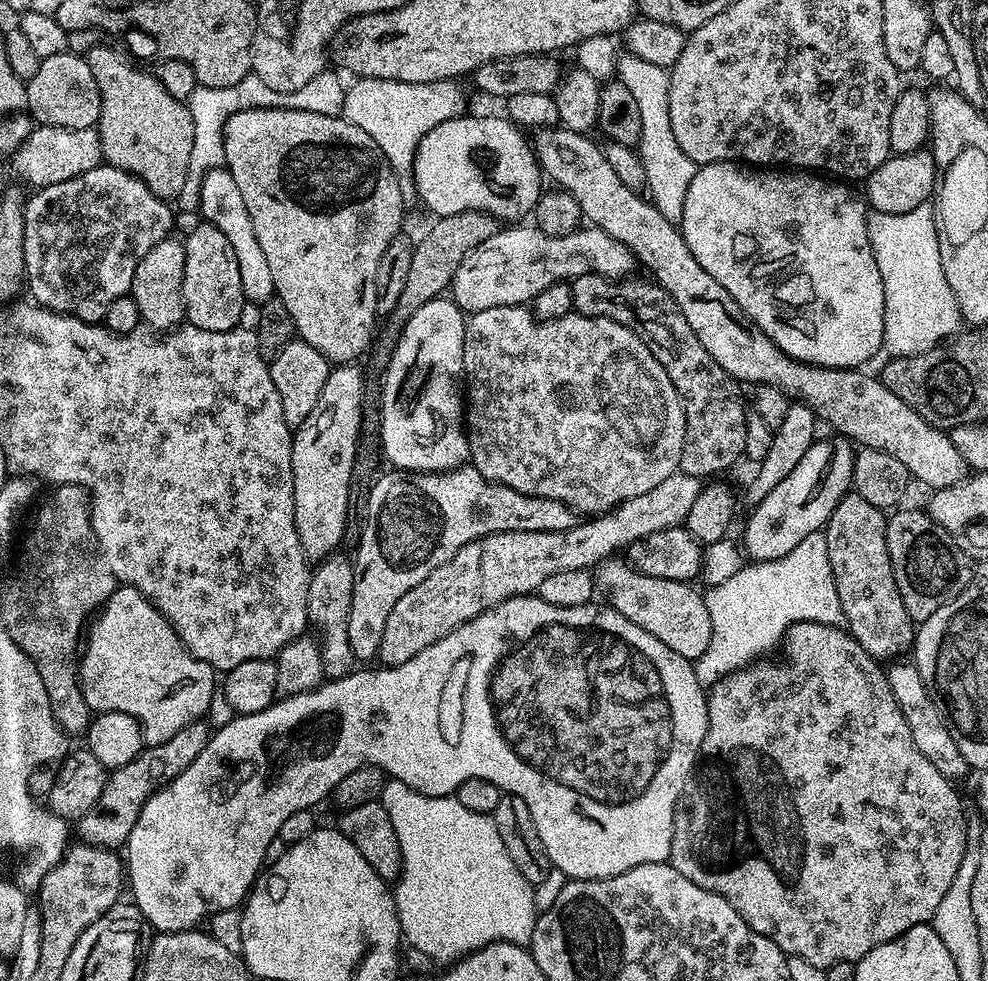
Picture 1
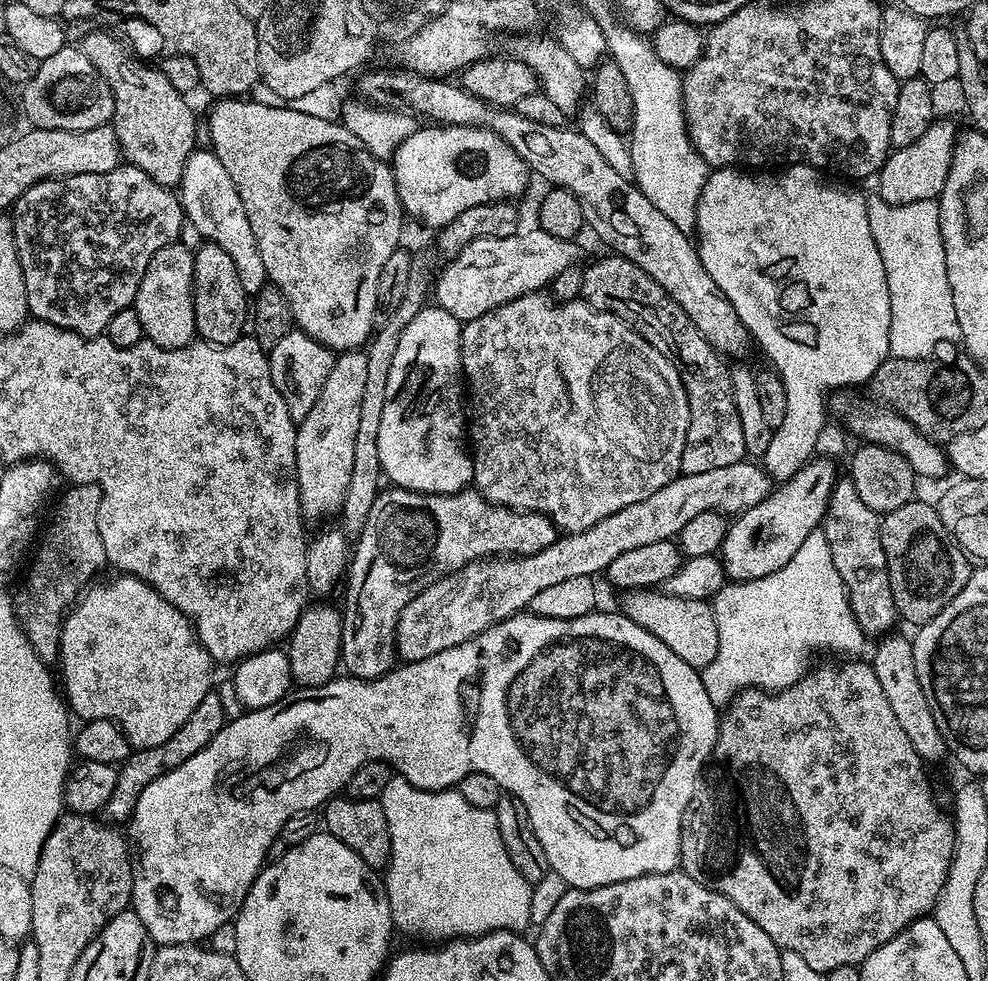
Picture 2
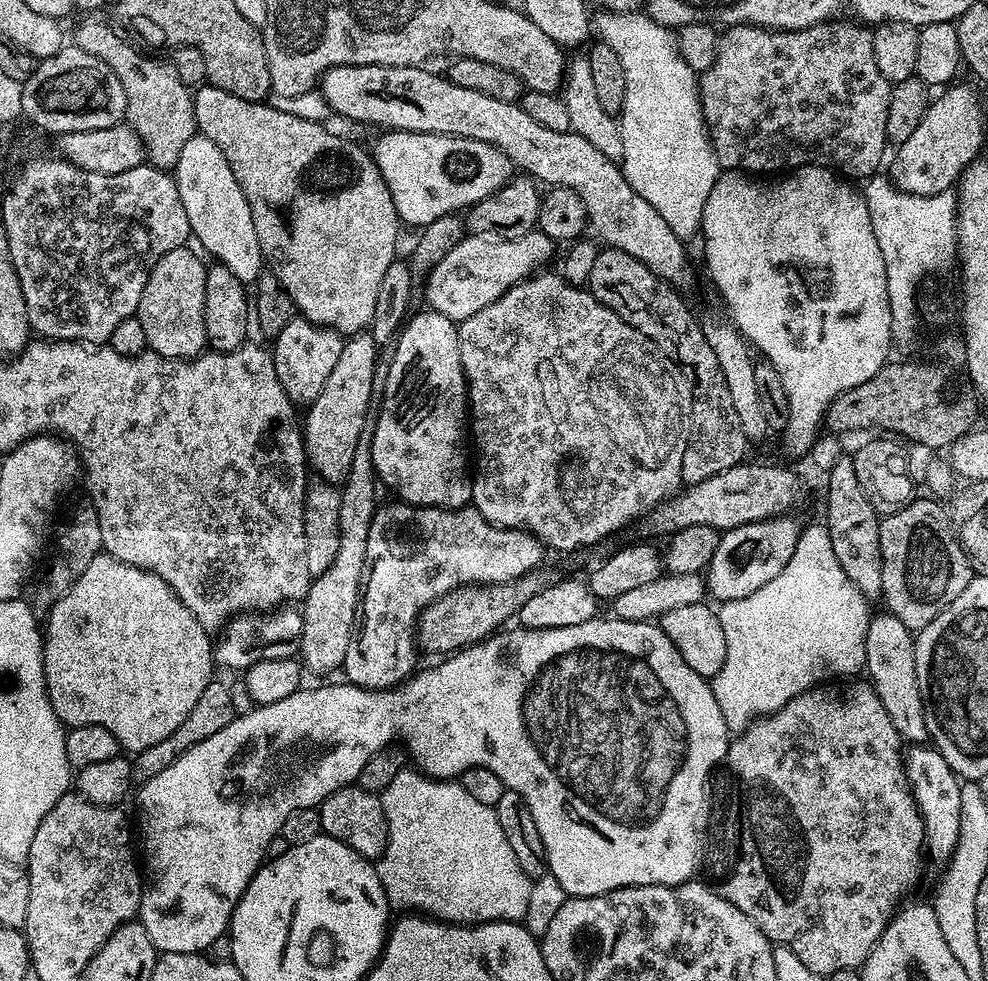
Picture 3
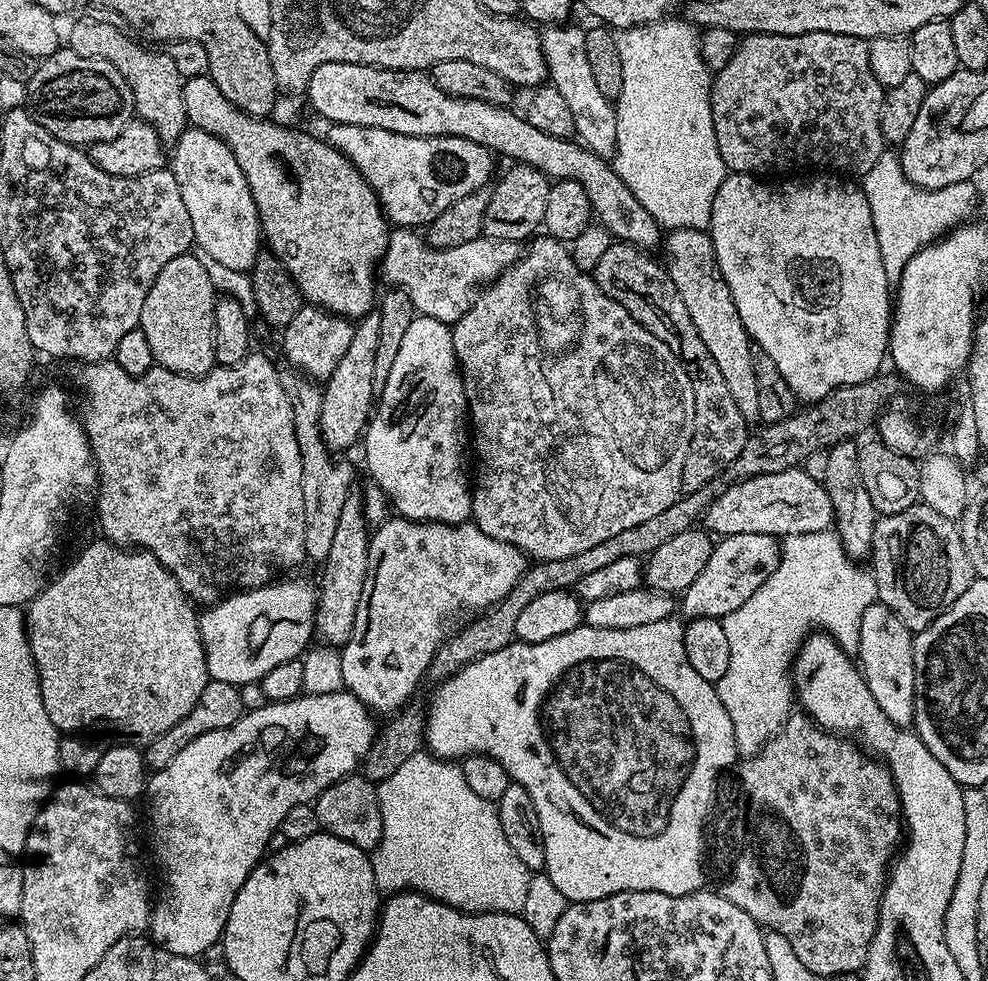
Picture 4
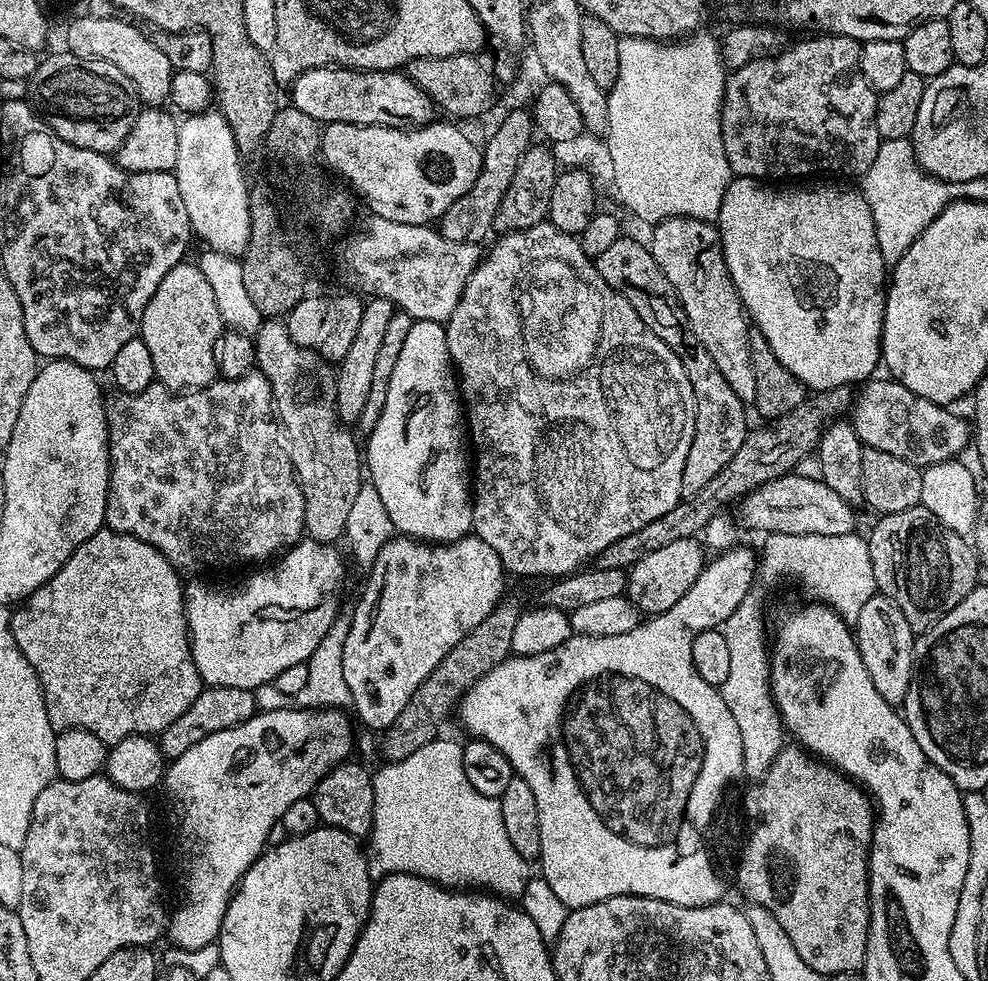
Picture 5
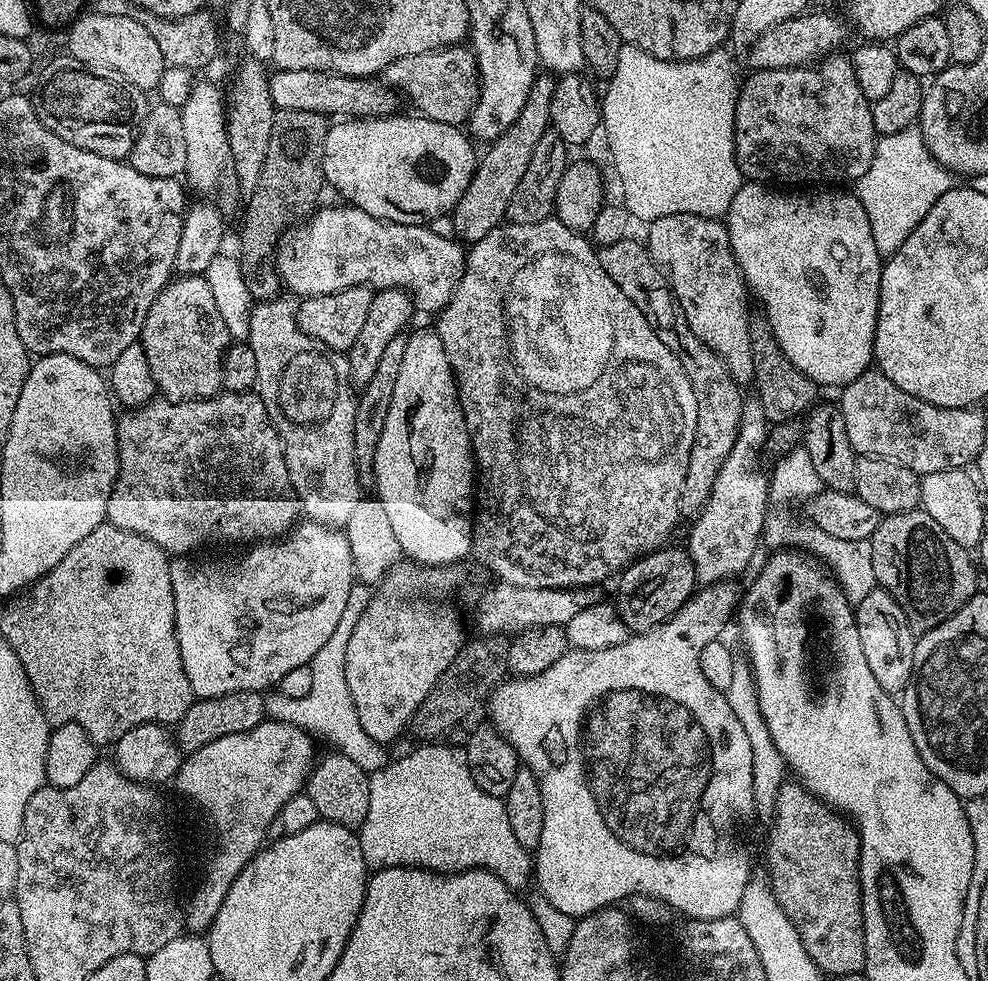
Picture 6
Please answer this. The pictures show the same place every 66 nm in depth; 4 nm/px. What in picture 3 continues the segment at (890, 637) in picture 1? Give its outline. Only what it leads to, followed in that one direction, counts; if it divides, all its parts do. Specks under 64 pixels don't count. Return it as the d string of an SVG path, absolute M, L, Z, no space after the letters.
M843 454L834 462L832 469L826 472L828 478L828 520L826 527L830 542L834 545L834 555L838 557L838 566L846 570L846 578L870 602L881 599L882 590L882 554L880 553L881 517L874 510L870 498L862 491L858 474L854 474L854 462L851 455Z

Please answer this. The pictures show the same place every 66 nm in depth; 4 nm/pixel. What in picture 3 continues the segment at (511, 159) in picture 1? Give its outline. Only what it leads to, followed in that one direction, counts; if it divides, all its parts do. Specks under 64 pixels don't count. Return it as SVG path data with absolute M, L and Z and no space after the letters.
M392 130L387 134L380 134L376 140L376 149L373 147L370 155L390 190L394 210L405 225L423 226L443 216L459 213L461 211L459 208L468 210L482 198L497 192L514 175L514 165L510 162L510 158L506 158L506 154L502 154L502 150L486 142L478 142L474 138Z

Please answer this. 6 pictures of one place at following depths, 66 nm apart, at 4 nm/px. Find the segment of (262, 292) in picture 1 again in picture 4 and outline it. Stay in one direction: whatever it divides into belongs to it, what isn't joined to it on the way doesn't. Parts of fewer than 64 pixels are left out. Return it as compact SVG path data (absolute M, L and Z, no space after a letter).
M189 127L173 148L176 149L170 152L170 170L178 182L182 202L186 202L190 226L194 226L195 247L200 247L199 251L213 265L221 264L228 272L251 273L262 251L260 215L238 158L234 158L226 142L201 128Z

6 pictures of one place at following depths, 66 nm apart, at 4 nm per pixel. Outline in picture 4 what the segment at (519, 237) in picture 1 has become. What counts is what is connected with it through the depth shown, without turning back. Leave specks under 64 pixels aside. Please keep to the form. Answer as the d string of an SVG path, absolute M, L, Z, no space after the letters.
M400 226L389 235L378 265L379 275L383 283L385 280L385 285L402 289L410 302L414 302L419 315L429 316L449 326L458 323L462 314L466 314L481 286L501 276L522 255L519 240L491 240L488 237L491 235L484 234L479 240L462 242L462 246L429 248L427 239L416 232L419 231Z

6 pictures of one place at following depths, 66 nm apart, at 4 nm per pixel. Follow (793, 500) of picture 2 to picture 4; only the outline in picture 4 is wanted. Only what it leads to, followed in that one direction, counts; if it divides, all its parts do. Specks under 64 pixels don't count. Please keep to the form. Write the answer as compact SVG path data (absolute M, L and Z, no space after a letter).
M734 534L733 536L721 539L718 546L713 547L710 562L706 562L706 570L698 574L698 578L689 586L686 595L682 600L682 608L692 612L688 614L703 614L705 616L719 617L721 614L727 614L733 610L744 608L746 598L774 574L778 563L778 551L781 541L770 534Z

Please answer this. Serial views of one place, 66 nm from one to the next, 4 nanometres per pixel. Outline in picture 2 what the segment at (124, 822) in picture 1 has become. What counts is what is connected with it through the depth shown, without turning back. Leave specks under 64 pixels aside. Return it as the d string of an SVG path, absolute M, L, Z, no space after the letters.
M216 690L208 692L206 698L202 698L202 702L198 702L198 710L194 710L194 714L190 714L190 718L186 718L186 722L182 722L182 726L178 726L178 730L170 739L162 742L162 746L150 746L133 751L128 759L119 765L118 782L114 784L114 794L110 794L110 802L106 802L102 813L105 821L131 821L132 811L142 790L146 790L146 786L150 786L150 782L154 782L154 778L162 778L162 774L182 766L182 762L186 762L186 758L194 758L194 754L198 754L198 750L202 750L202 746L206 746L210 742L210 738L214 738L214 734L218 734L218 730L224 728L226 723L224 700L218 692Z

